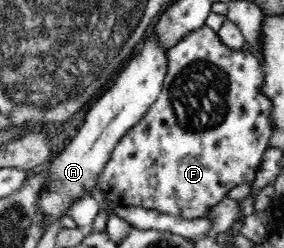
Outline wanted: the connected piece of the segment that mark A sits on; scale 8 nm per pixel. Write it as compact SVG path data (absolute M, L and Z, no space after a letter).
M153 31L147 38L143 48L127 63L127 68L119 74L114 84L104 93L87 111L83 125L70 141L63 152L50 161L49 182L43 190L43 196L39 200L39 207L45 213L45 221L56 223L68 204L85 191L93 194L96 185L96 176L109 158L113 147L119 139L142 119L154 102L157 102L167 76L167 64L169 64L168 50L162 44L157 31Z

